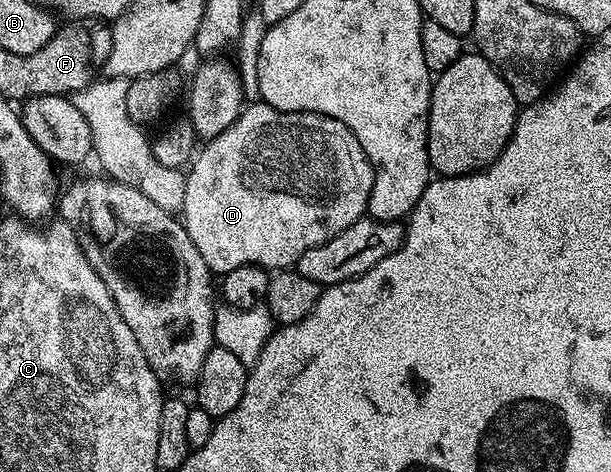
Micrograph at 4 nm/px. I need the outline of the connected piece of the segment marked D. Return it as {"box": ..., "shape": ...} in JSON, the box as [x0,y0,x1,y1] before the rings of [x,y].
{"box":[182,101,376,273],"shape":[[[263,101],[249,102],[240,112],[240,116],[218,137],[207,140],[195,152],[190,166],[186,171],[186,197],[182,222],[186,233],[190,233],[190,241],[198,245],[198,253],[206,260],[206,265],[214,273],[223,273],[230,269],[238,269],[238,265],[258,265],[269,269],[291,268],[306,253],[306,249],[314,249],[314,245],[322,245],[338,233],[350,229],[358,220],[365,218],[370,193],[374,185],[376,171],[366,157],[362,145],[358,145],[358,137],[350,133],[350,129],[342,121],[325,115],[315,115],[309,111],[279,111]]]}

